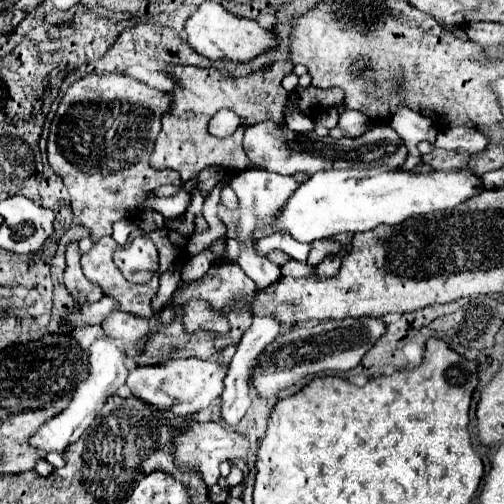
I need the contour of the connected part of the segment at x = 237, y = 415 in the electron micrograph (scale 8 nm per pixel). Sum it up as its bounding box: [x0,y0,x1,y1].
[222,316,280,426]

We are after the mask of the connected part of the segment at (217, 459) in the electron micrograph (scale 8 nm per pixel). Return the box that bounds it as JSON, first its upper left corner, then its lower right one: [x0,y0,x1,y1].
[174,422,250,486]

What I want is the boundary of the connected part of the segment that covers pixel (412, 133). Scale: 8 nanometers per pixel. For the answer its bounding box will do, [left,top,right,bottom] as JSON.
[394,108,436,168]

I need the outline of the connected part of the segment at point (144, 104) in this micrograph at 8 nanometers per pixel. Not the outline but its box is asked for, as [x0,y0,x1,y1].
[48,74,180,240]

